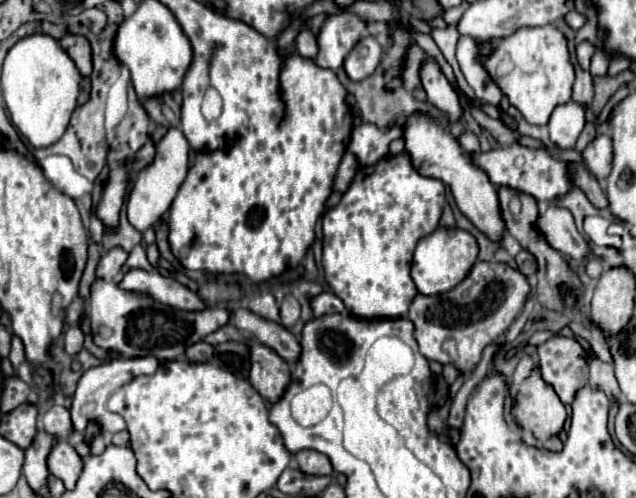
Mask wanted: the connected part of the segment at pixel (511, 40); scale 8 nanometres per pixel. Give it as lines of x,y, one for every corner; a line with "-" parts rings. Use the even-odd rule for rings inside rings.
556,26
522,28
508,38
494,40
494,48
494,54
482,58
482,64
510,98
510,104
516,106
530,124
546,124
556,106
570,102
574,66
568,56
566,38

